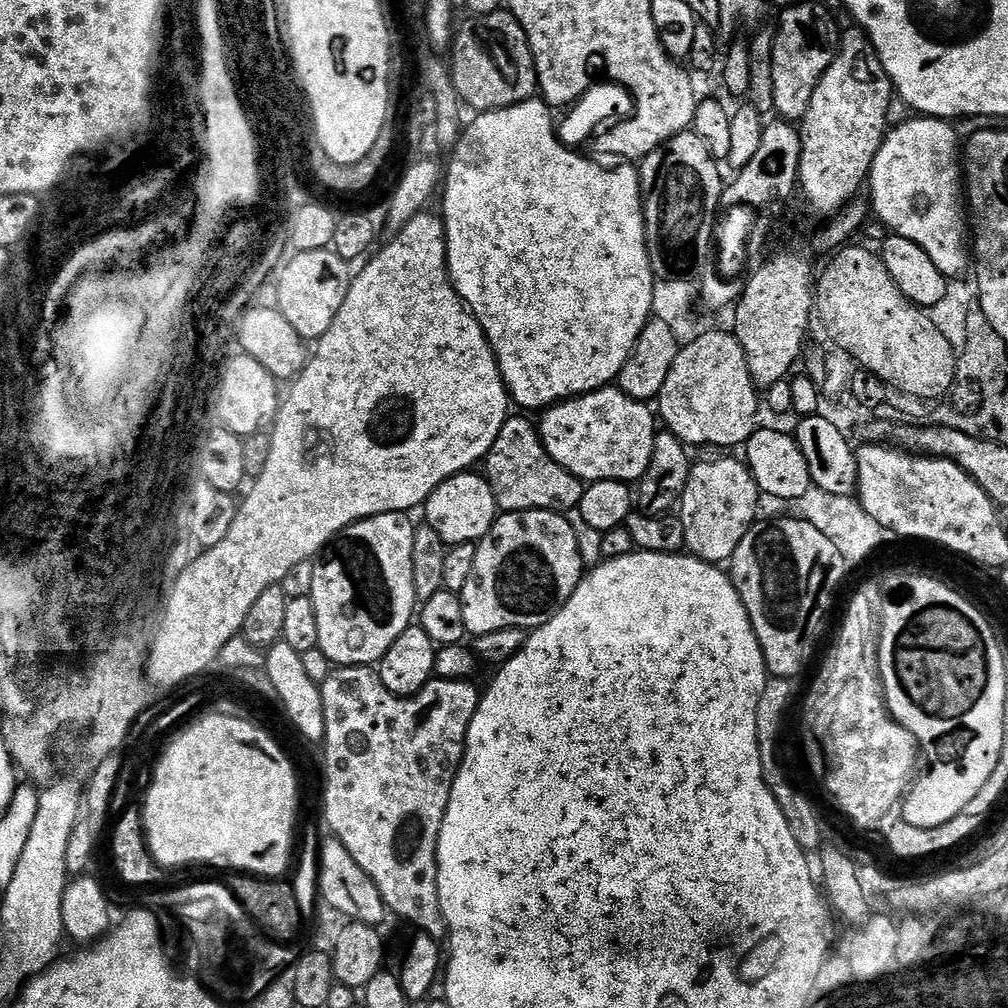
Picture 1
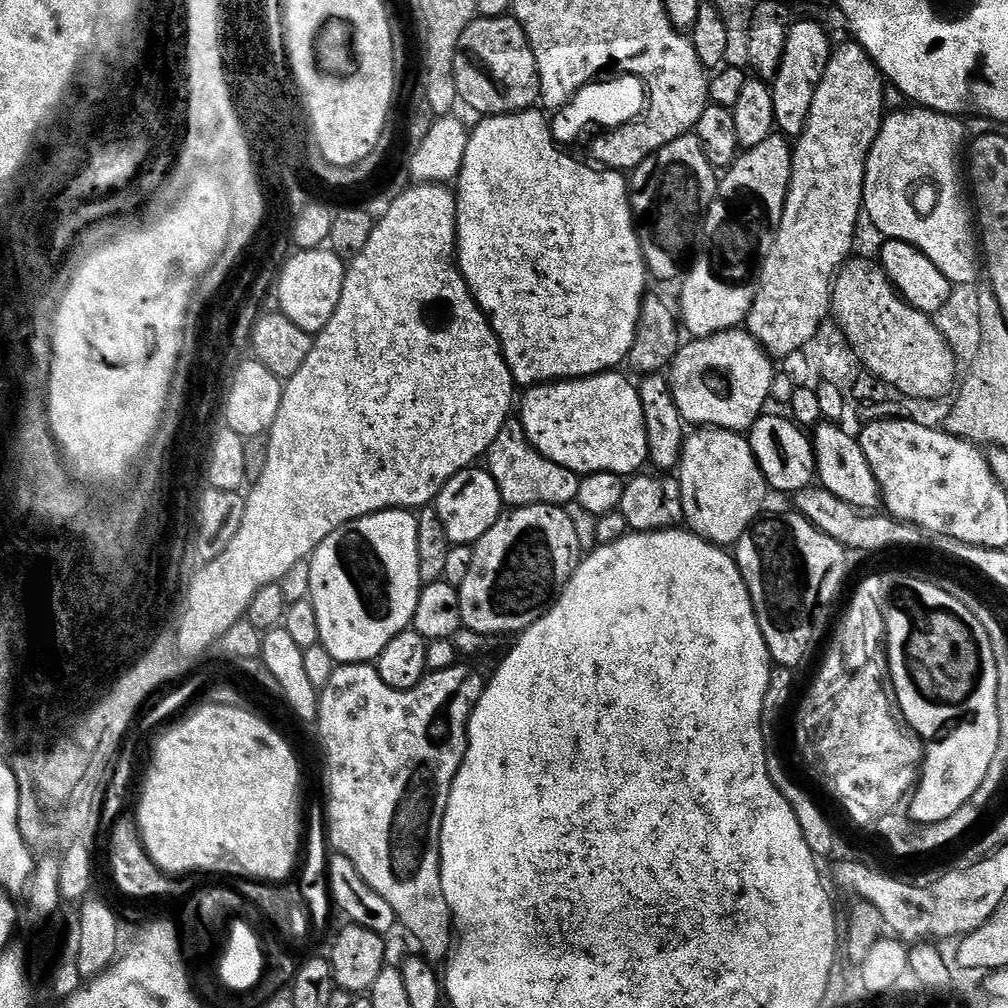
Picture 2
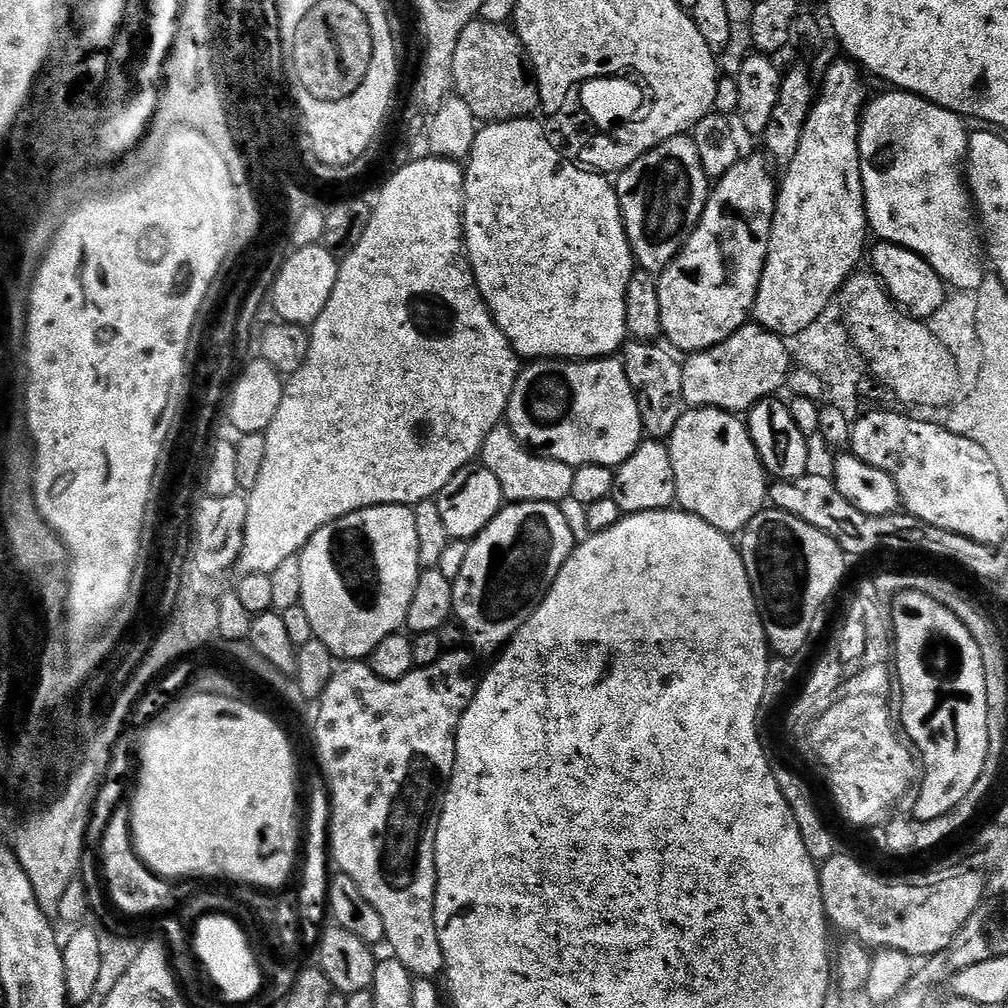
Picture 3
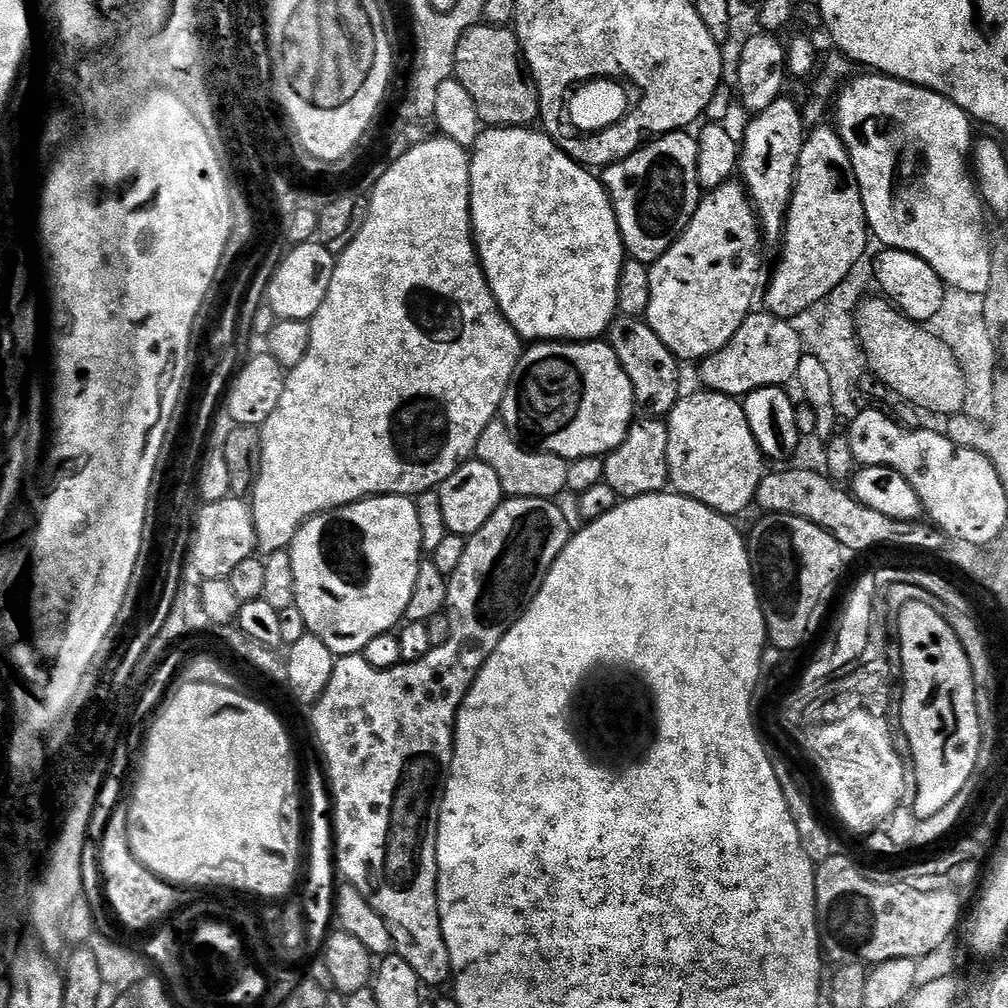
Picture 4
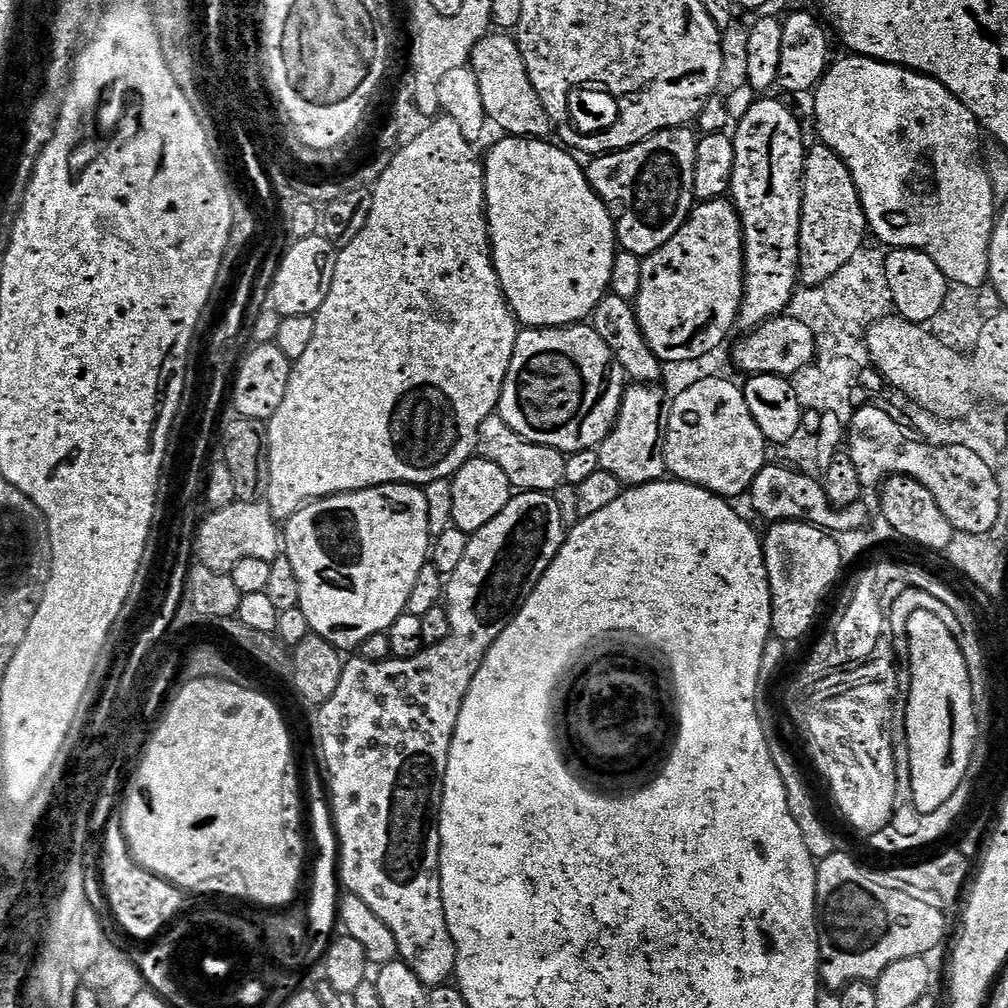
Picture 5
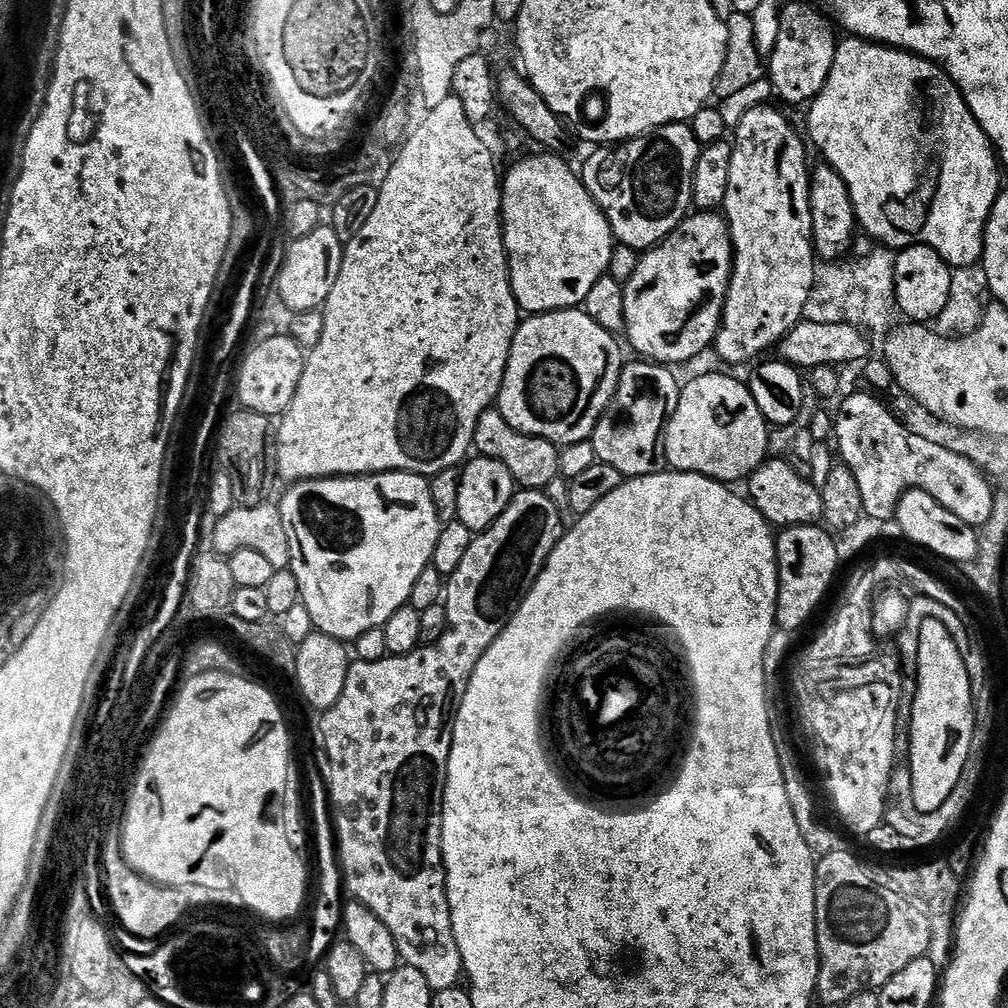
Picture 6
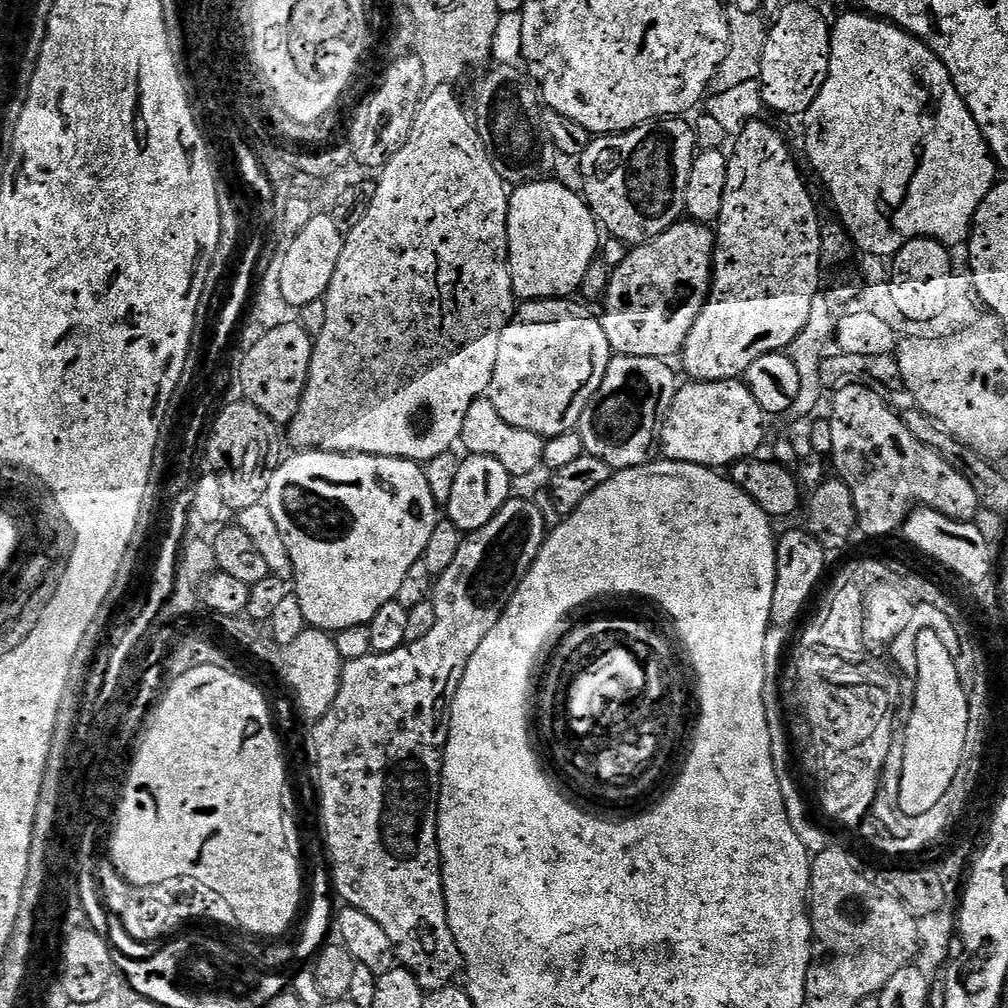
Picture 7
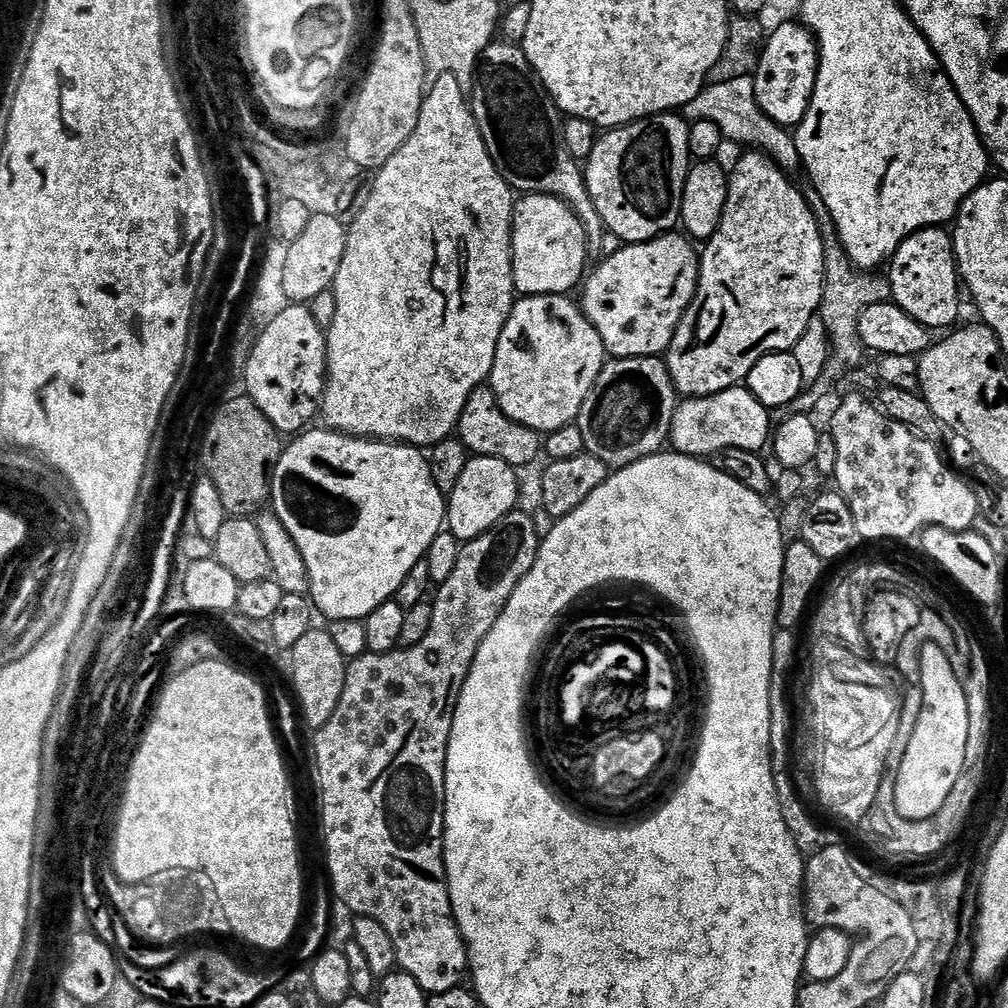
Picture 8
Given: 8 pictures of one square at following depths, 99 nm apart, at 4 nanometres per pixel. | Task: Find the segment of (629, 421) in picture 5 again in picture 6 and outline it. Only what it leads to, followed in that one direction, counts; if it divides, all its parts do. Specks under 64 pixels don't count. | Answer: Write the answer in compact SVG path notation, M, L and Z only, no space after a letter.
M636 362L640 364L625 363L620 370L618 386L606 406L606 410L598 418L590 437L594 446L597 461L606 466L614 466L624 478L633 480L650 474L665 471L664 459L664 431L668 420L674 414L680 397L681 381L676 381L676 376L671 367L655 362Z

